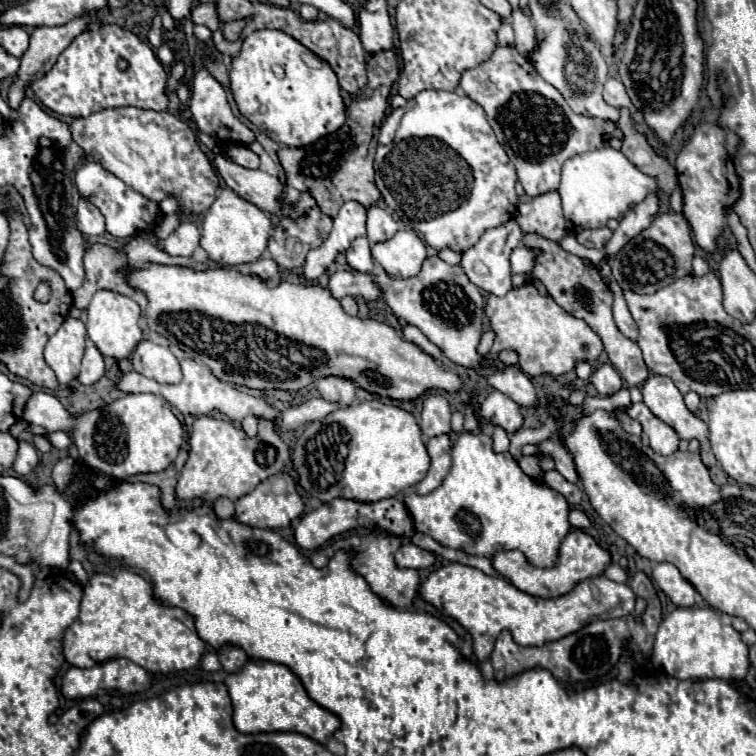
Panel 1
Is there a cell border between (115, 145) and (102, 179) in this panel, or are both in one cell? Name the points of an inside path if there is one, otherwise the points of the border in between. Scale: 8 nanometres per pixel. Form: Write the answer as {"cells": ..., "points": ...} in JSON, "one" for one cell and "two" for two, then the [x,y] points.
{"cells":"two","points":[[88,158],[102,164],[106,170],[112,172],[120,180],[123,180],[136,192],[143,194],[146,198],[151,198],[154,202],[160,203]]}

